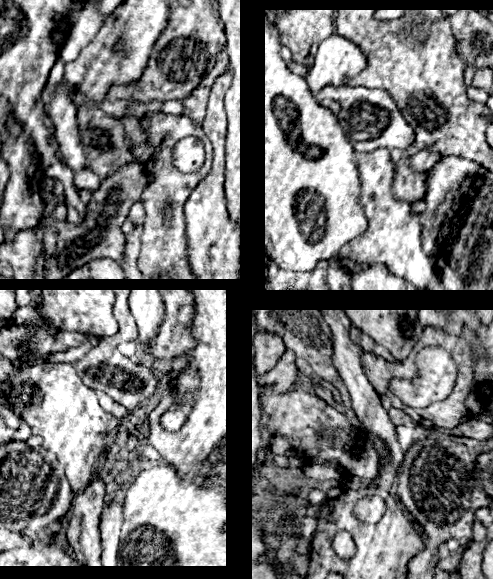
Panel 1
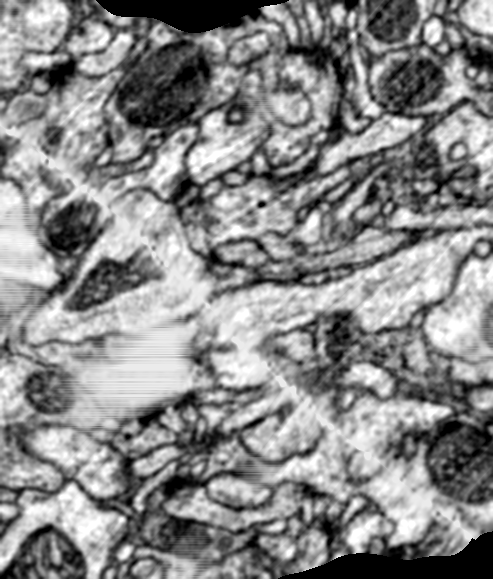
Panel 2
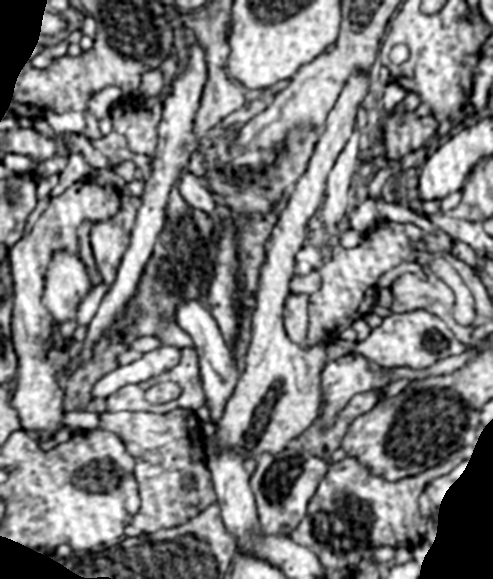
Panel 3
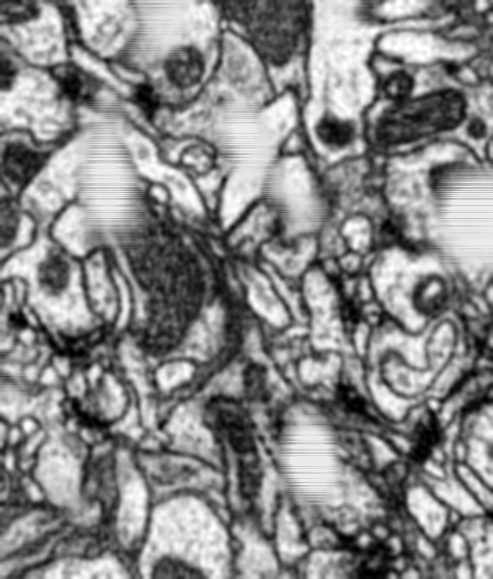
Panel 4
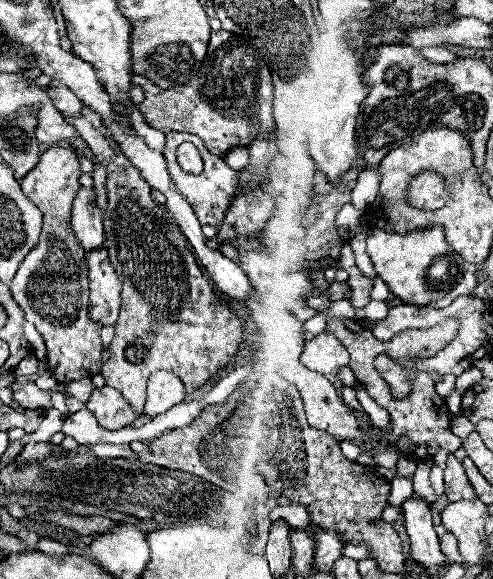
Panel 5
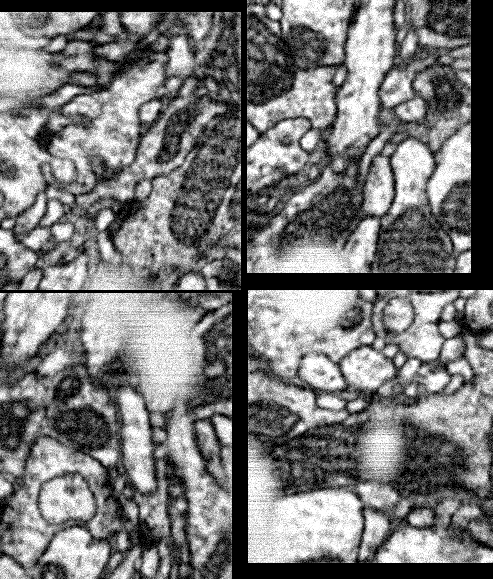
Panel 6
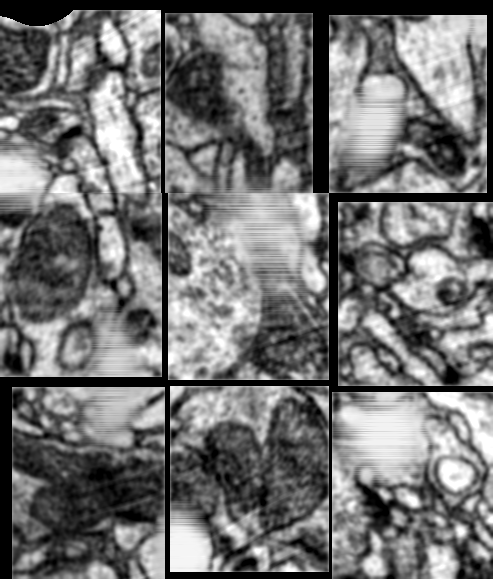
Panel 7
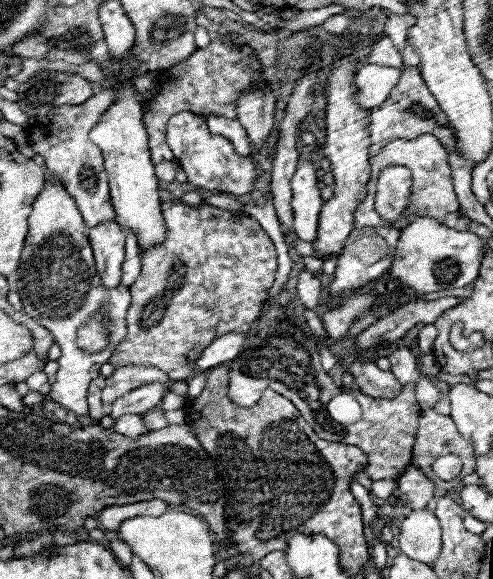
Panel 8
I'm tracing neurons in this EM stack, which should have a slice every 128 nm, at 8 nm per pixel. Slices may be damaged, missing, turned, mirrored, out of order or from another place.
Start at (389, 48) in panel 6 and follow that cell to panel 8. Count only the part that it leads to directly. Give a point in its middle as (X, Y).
(134, 188)

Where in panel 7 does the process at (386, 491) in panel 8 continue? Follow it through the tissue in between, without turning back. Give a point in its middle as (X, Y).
(385, 497)

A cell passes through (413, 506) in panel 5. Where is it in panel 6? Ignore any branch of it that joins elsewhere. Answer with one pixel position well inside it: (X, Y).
(65, 285)

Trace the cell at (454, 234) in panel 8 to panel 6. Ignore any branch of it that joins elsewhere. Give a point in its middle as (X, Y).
(82, 561)

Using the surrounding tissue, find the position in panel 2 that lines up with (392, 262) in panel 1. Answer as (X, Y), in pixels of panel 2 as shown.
(188, 152)

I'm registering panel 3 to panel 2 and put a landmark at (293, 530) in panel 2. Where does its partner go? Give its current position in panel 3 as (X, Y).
(33, 194)

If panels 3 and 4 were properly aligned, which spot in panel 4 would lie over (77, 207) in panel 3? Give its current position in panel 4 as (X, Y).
(53, 304)

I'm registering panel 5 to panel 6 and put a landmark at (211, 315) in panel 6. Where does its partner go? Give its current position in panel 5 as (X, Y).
(261, 43)

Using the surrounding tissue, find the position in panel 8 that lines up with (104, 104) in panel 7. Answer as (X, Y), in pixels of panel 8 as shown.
(104, 76)

